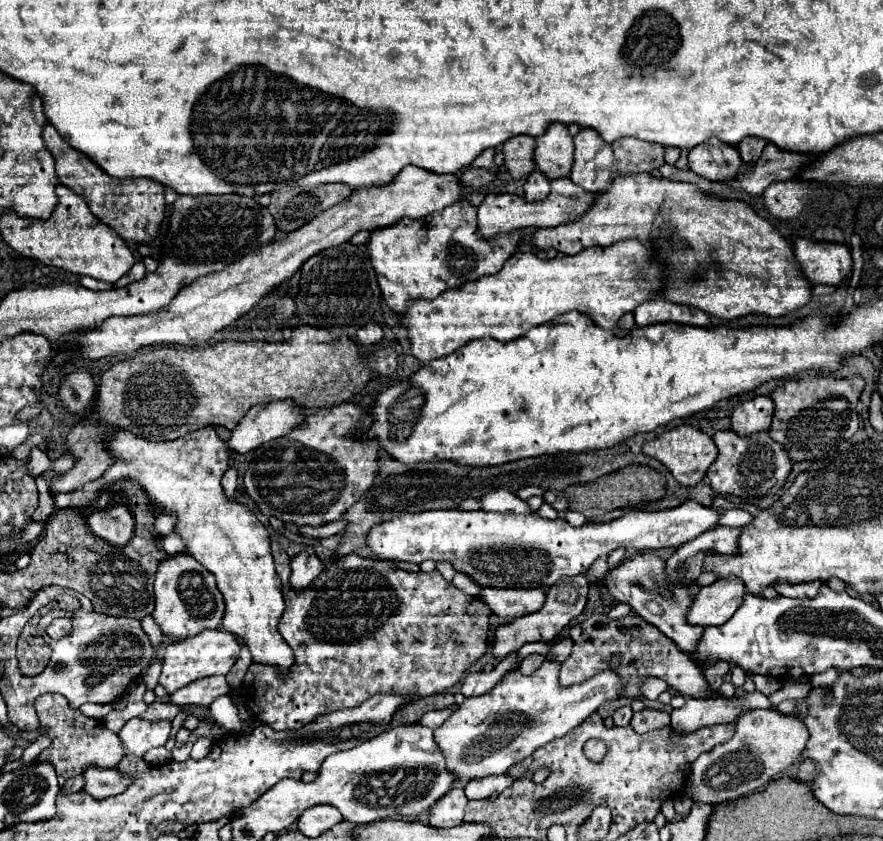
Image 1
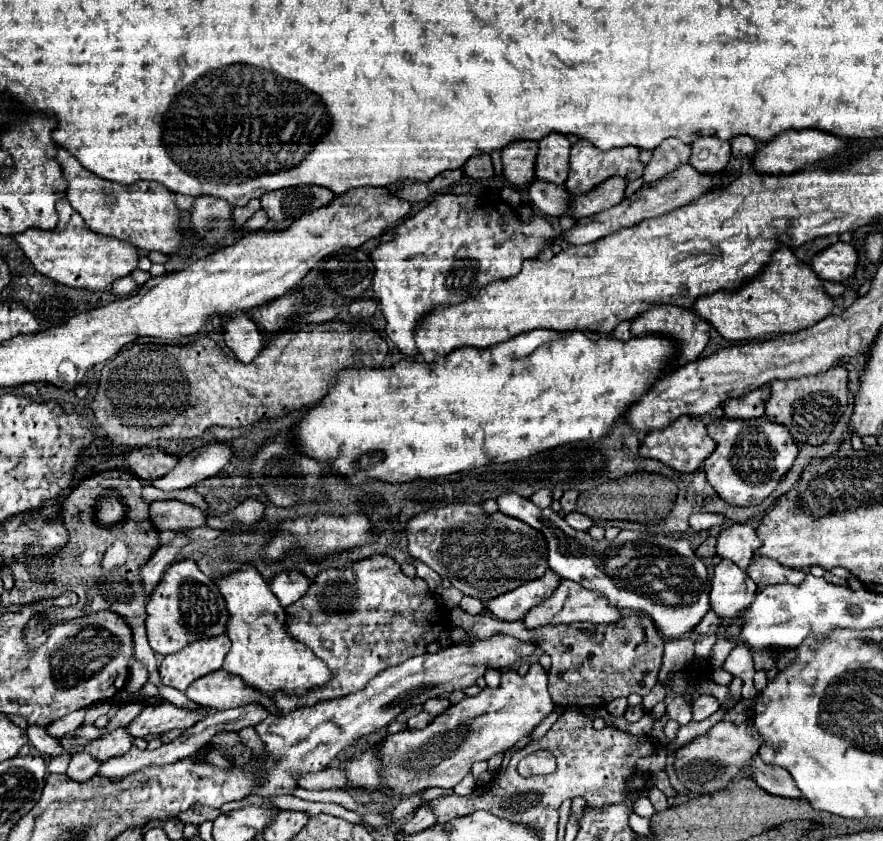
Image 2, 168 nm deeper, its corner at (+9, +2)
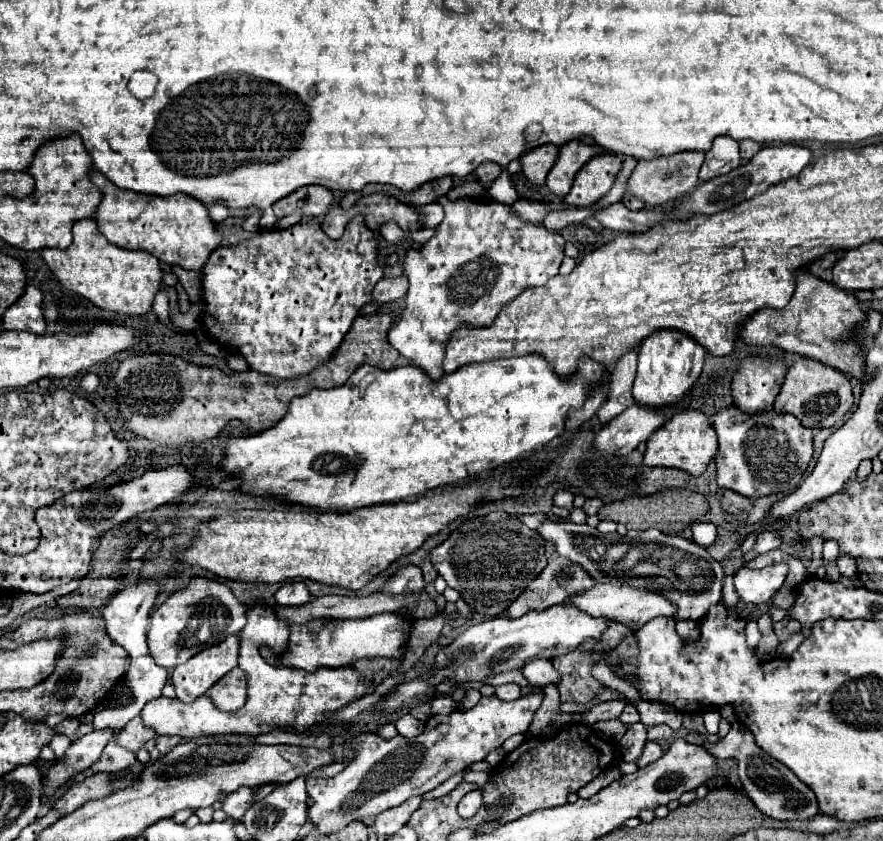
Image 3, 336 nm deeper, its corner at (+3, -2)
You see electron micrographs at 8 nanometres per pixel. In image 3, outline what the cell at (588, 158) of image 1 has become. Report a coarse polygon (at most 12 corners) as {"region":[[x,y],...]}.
{"region":[[598,154],[560,202],[592,206],[612,188],[622,160]]}

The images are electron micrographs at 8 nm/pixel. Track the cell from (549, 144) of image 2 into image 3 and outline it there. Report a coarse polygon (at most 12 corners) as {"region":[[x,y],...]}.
{"region":[[580,140],[560,148],[546,186],[566,196],[576,172],[606,152]]}

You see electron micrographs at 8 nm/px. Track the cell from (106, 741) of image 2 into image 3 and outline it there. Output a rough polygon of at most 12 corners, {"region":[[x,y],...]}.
{"region":[[130,720],[118,732],[118,744],[138,752],[156,738],[140,720]]}

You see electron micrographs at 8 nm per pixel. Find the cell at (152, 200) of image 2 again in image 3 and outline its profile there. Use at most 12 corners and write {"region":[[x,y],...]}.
{"region":[[98,170],[98,228],[116,246],[200,272],[222,242],[186,194],[122,190]]}

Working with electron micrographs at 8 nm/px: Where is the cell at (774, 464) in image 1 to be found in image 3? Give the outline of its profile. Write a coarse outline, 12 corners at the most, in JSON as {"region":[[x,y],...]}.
{"region":[[774,410],[716,414],[718,484],[792,492],[812,430]]}

